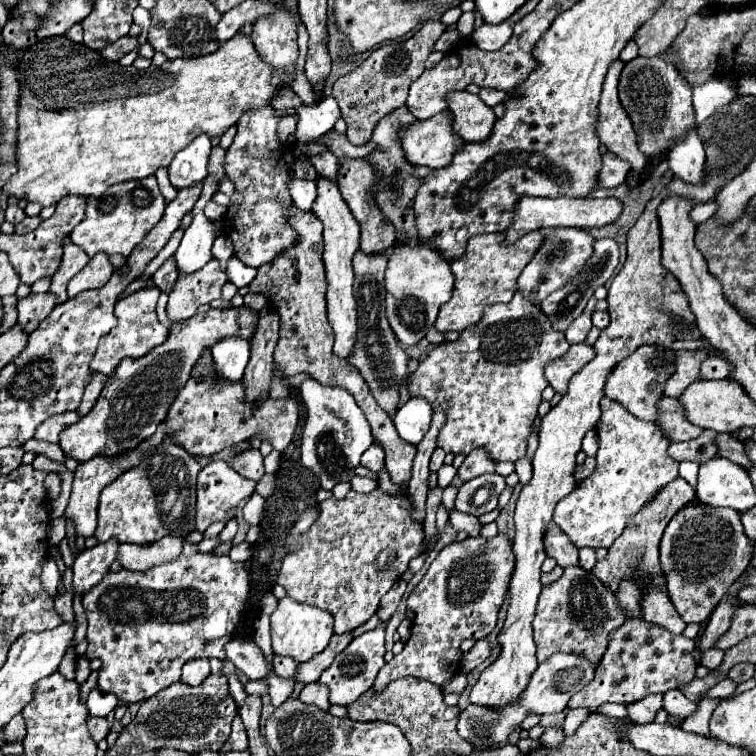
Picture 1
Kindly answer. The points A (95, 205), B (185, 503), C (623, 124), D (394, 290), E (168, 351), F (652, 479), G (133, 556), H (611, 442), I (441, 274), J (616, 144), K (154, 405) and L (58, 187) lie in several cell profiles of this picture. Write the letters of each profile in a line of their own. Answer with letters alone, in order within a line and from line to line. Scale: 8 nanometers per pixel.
A
B
C J
D I
E K
F H
G
L

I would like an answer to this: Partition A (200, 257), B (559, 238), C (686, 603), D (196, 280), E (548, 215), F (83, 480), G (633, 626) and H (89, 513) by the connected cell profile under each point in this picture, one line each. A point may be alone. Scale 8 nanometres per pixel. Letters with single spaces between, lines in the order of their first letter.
A
B
C
D
E
F H
G

